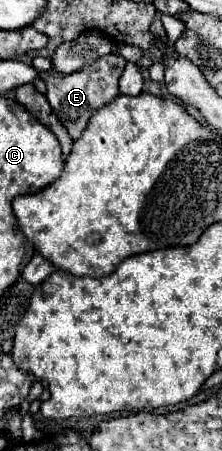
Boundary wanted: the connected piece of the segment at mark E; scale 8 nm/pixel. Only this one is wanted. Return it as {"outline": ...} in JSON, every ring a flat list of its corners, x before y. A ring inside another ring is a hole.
{"outline":[[105,55,101,57,97,63,93,63,91,67,87,69,81,69,77,73,71,73,71,75,55,75,49,71,45,75,41,75,41,79,47,81,47,99,55,111,55,115,59,117,59,121,65,125,65,129,69,131,71,139,79,139,83,129,87,127,89,123,89,117,99,109,103,107,105,103,113,101,117,95,119,95,119,77,125,69,125,59,121,55]]}

